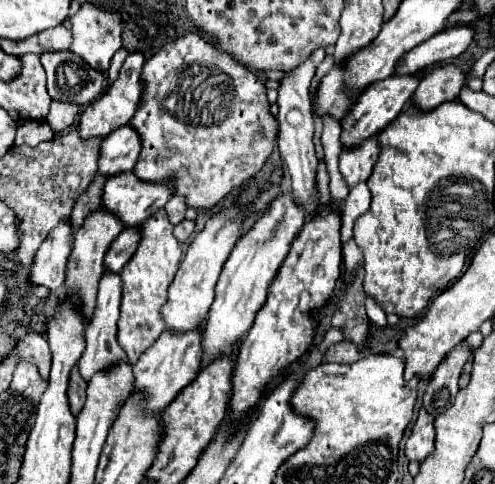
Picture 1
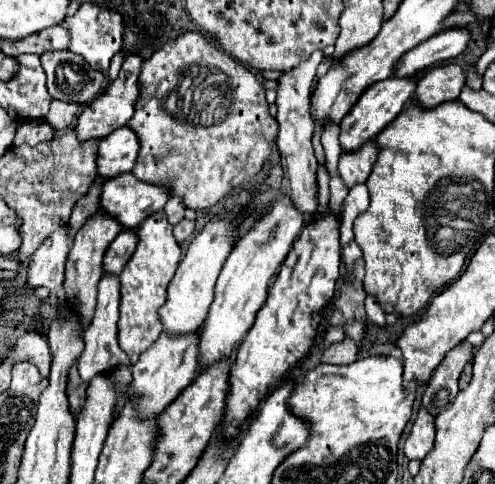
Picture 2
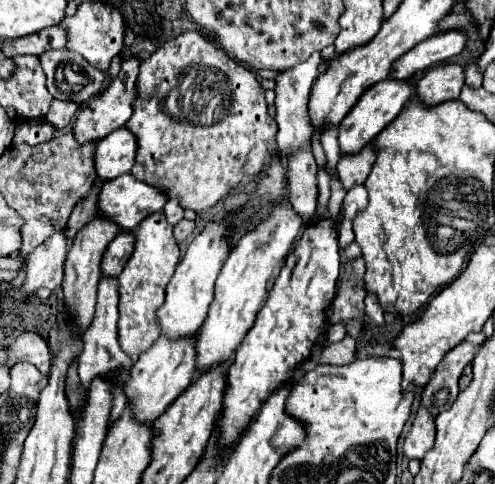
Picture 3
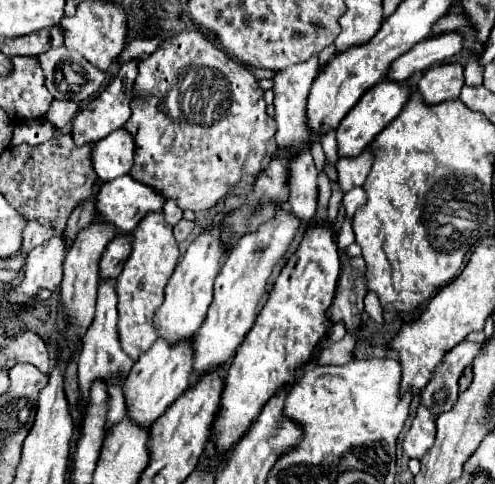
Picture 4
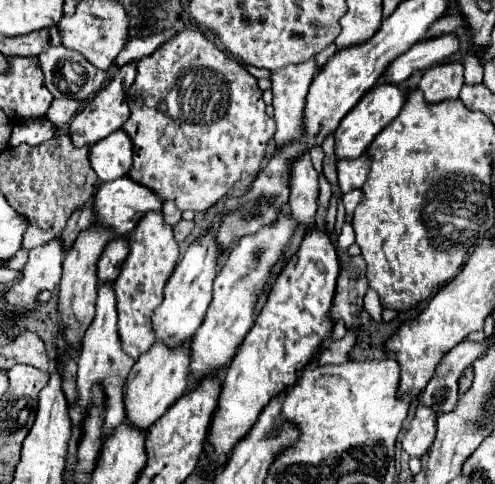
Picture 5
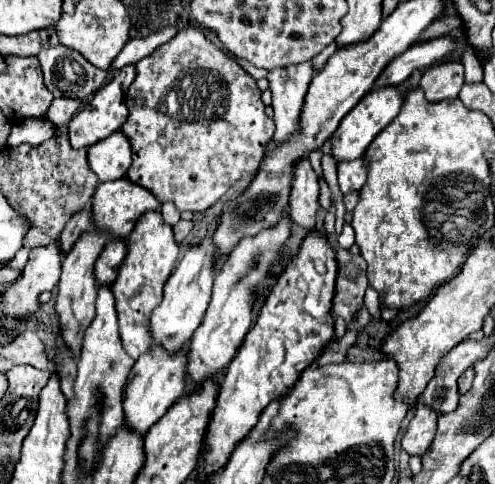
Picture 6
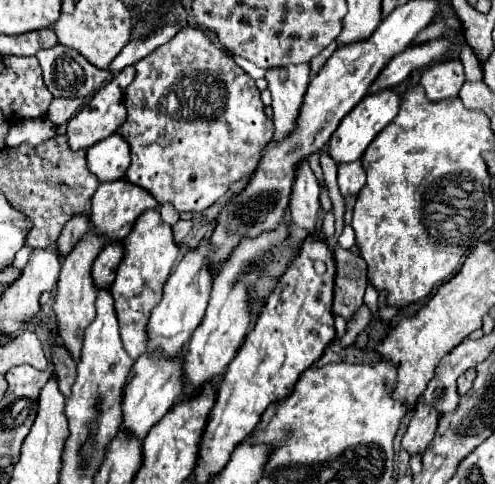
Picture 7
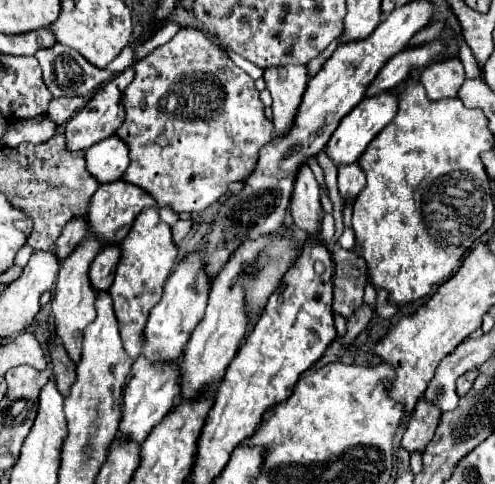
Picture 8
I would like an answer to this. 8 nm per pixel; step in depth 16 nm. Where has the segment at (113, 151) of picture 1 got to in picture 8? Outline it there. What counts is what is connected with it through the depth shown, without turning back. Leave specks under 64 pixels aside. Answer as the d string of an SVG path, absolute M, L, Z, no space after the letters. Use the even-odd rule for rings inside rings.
M110 136L86 150L86 166L100 184L122 178L130 164L128 148L118 136Z

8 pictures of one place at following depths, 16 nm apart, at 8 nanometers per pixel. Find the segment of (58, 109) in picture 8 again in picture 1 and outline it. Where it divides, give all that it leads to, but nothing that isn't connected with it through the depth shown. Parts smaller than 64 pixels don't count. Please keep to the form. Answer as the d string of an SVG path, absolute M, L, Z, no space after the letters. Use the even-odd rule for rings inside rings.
M54 100L50 104L50 112L46 116L46 122L58 134L58 132L70 128L74 124L74 120L76 120L78 114L80 114L80 108L76 104L60 104L60 102Z

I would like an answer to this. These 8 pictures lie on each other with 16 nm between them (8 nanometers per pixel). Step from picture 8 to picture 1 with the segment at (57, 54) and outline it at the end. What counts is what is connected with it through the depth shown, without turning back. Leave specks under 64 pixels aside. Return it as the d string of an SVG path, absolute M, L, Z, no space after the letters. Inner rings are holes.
M46 52L40 56L48 76L48 94L52 100L88 106L104 86L102 72L90 68L72 52Z

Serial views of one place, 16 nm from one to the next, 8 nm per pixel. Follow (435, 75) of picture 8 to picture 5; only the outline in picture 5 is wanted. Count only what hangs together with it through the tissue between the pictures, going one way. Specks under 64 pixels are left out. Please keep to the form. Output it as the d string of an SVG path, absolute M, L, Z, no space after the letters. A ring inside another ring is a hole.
M446 62L428 68L418 84L420 92L424 94L424 100L430 104L458 98L462 86L464 86L464 66L458 62Z

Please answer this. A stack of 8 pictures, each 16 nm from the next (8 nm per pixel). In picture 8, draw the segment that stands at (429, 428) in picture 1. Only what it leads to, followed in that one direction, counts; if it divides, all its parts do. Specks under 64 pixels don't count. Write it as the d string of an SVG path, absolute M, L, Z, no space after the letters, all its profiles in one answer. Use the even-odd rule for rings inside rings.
M424 398L418 400L412 420L408 422L408 428L402 438L402 448L412 452L424 452L428 442L432 440L436 428L440 422L440 410L432 404L428 404Z

